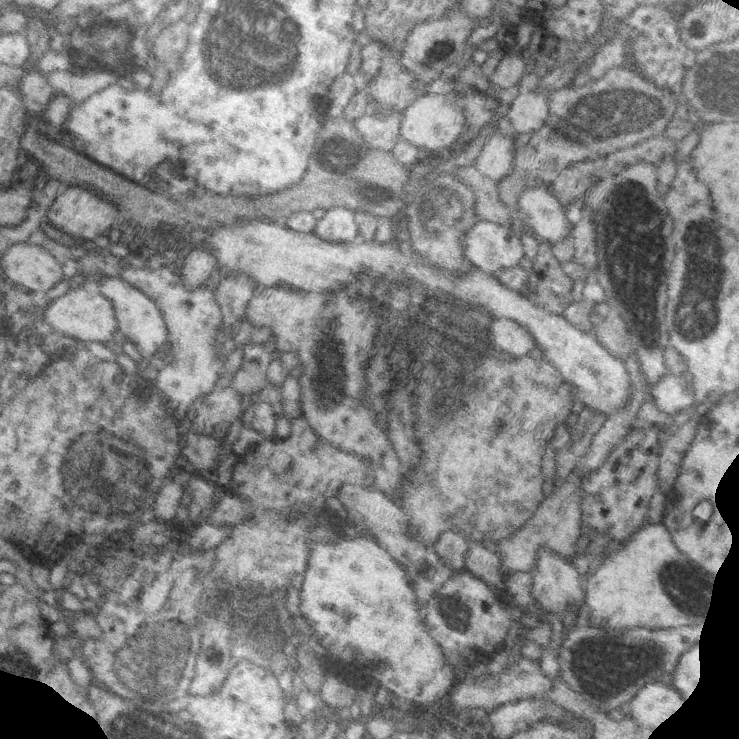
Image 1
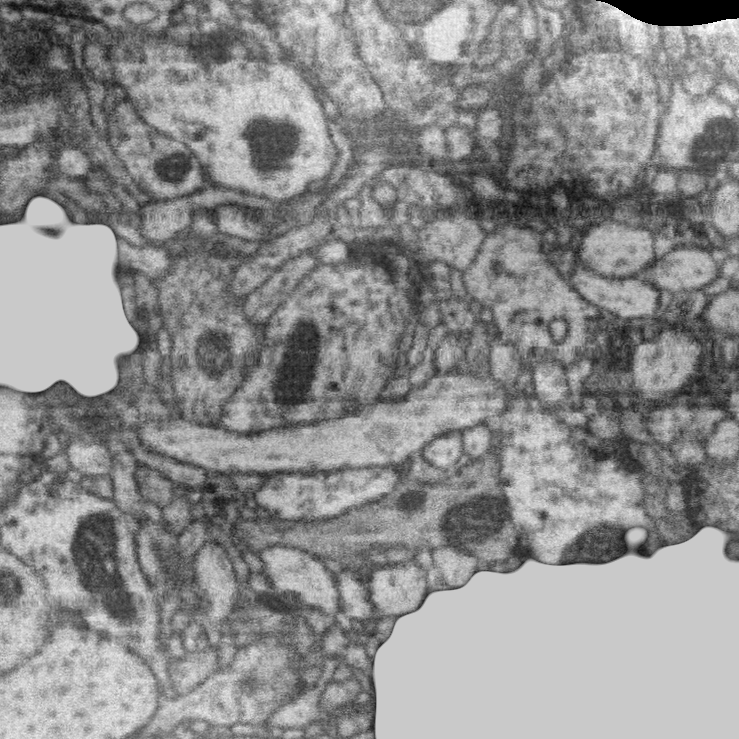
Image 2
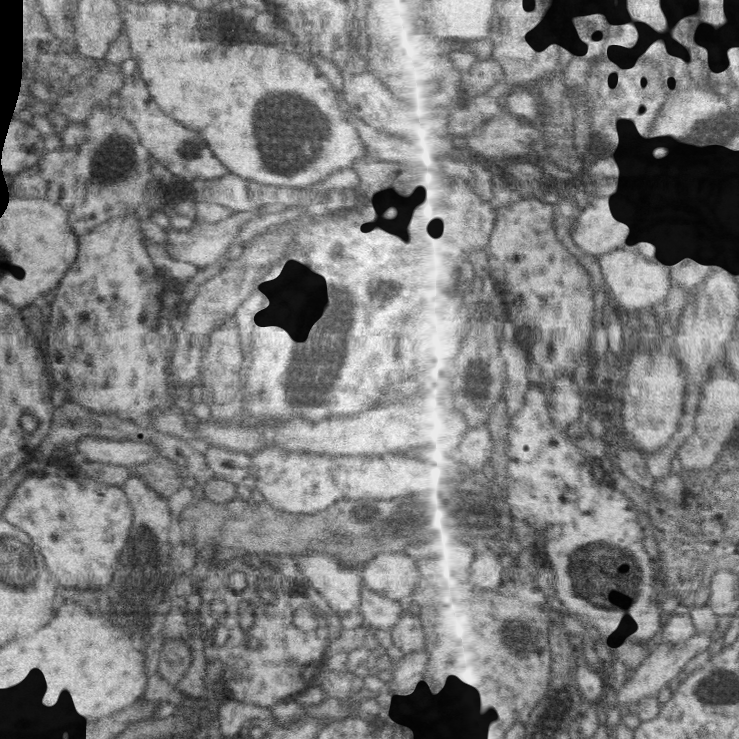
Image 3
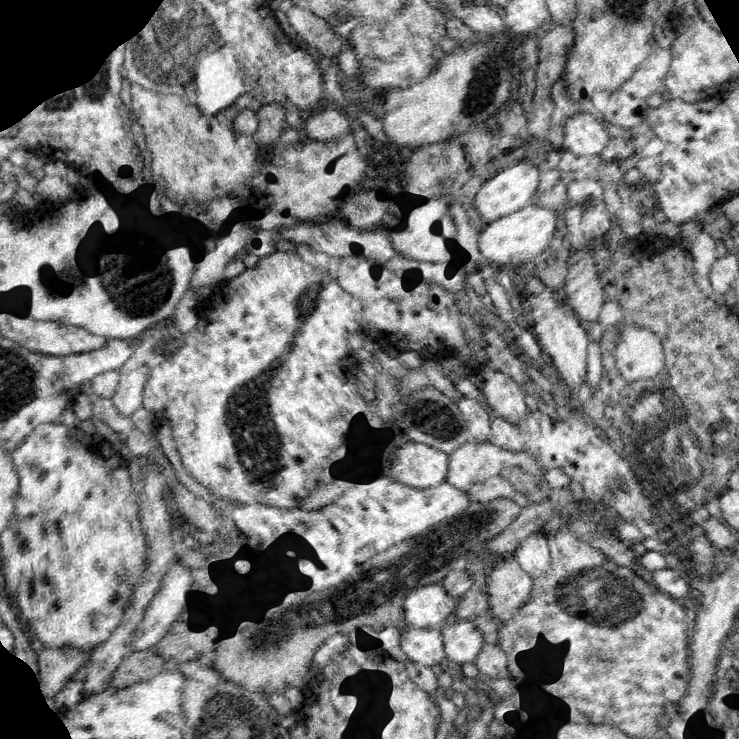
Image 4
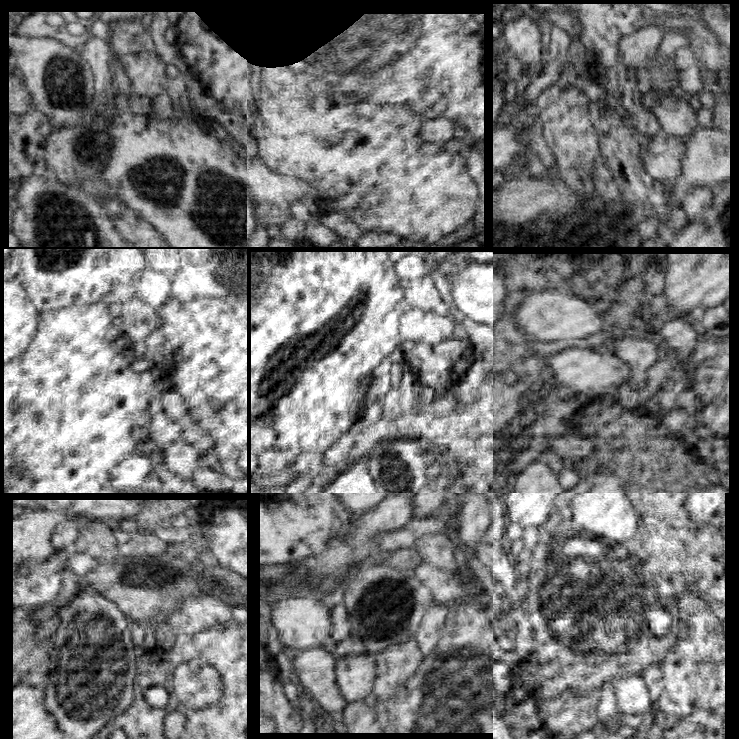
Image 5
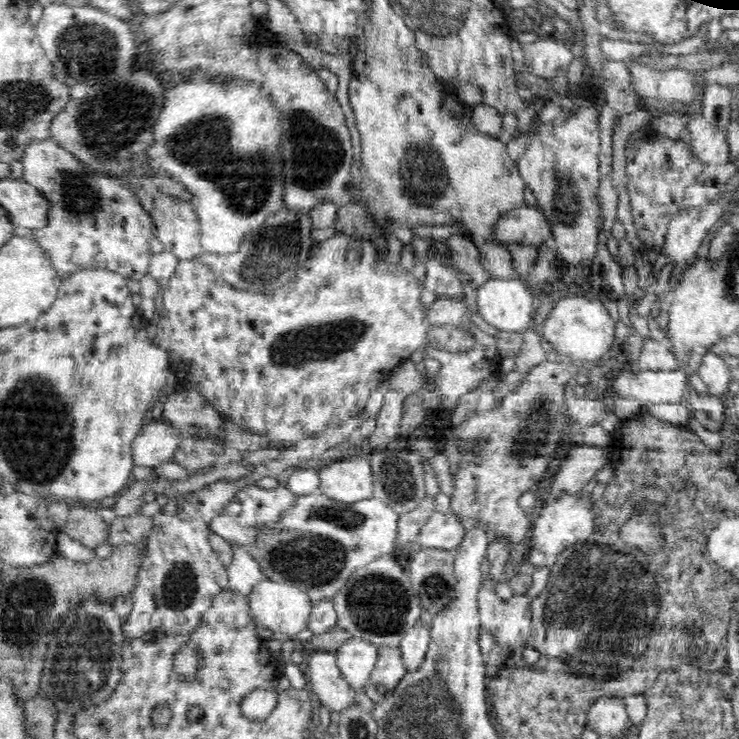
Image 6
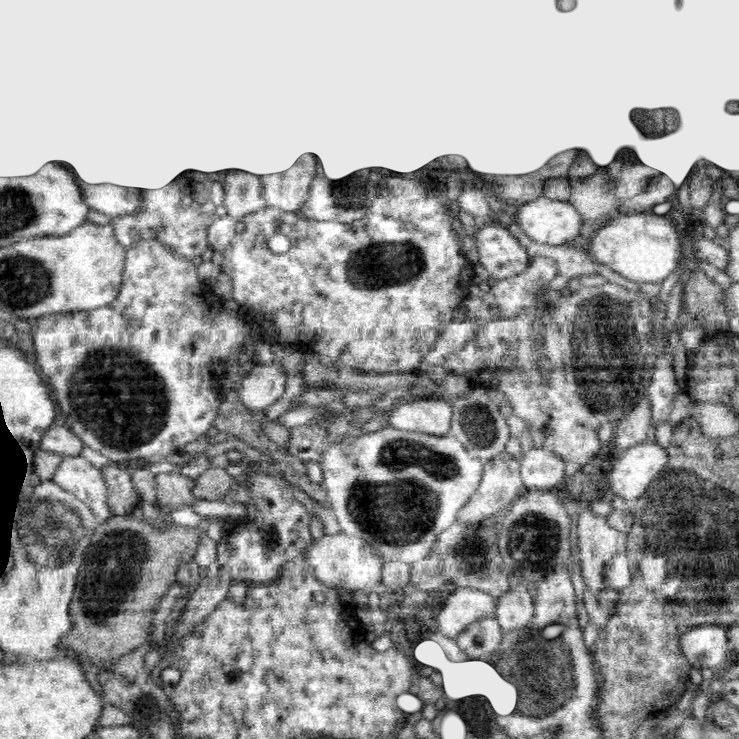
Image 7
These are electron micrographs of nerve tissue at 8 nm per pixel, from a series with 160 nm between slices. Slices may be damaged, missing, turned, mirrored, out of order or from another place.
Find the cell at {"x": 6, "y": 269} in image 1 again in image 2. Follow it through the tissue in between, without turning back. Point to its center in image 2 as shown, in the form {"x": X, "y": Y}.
{"x": 689, "y": 268}

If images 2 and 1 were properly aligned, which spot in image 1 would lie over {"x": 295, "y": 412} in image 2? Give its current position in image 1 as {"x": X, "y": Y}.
{"x": 458, "y": 326}

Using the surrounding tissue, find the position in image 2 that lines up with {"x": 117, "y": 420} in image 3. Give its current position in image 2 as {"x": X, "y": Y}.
{"x": 115, "y": 439}

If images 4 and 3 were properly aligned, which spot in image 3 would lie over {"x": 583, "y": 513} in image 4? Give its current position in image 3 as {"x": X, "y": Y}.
{"x": 551, "y": 567}

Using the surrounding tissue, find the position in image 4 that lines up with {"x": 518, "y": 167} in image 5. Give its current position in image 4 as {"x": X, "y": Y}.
{"x": 384, "y": 109}

